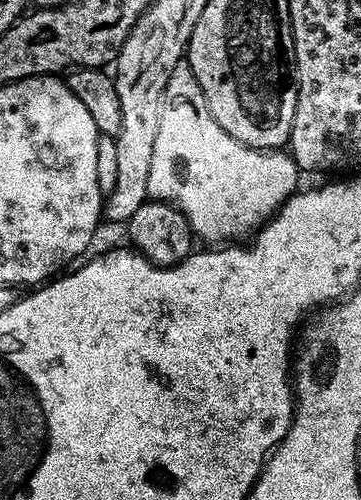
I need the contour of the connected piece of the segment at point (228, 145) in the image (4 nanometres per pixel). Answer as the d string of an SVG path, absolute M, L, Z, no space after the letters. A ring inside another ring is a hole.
M188 67L187 70L174 68L175 74L184 78L184 90L172 98L172 90L166 88L168 96L162 104L162 120L158 123L160 138L154 142L160 142L160 150L152 153L150 159L150 184L148 185L149 199L157 202L174 203L186 216L193 235L197 239L205 238L208 244L224 244L229 240L240 240L243 234L251 235L260 229L276 211L297 193L296 181L302 177L301 171L292 159L291 153L283 149L256 150L252 146L242 144L234 140L214 120L210 108L206 104L206 96L202 96L202 88L196 90L198 80L194 72ZM164 146L172 146L168 150L168 158L164 158Z

